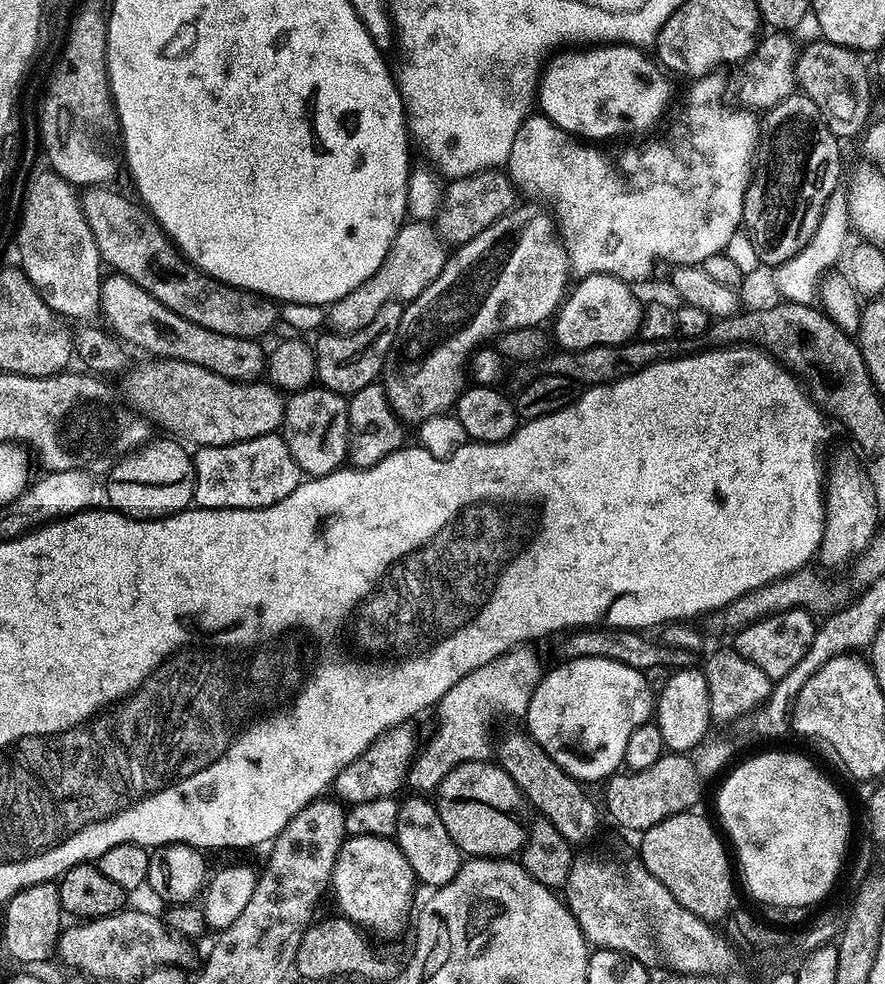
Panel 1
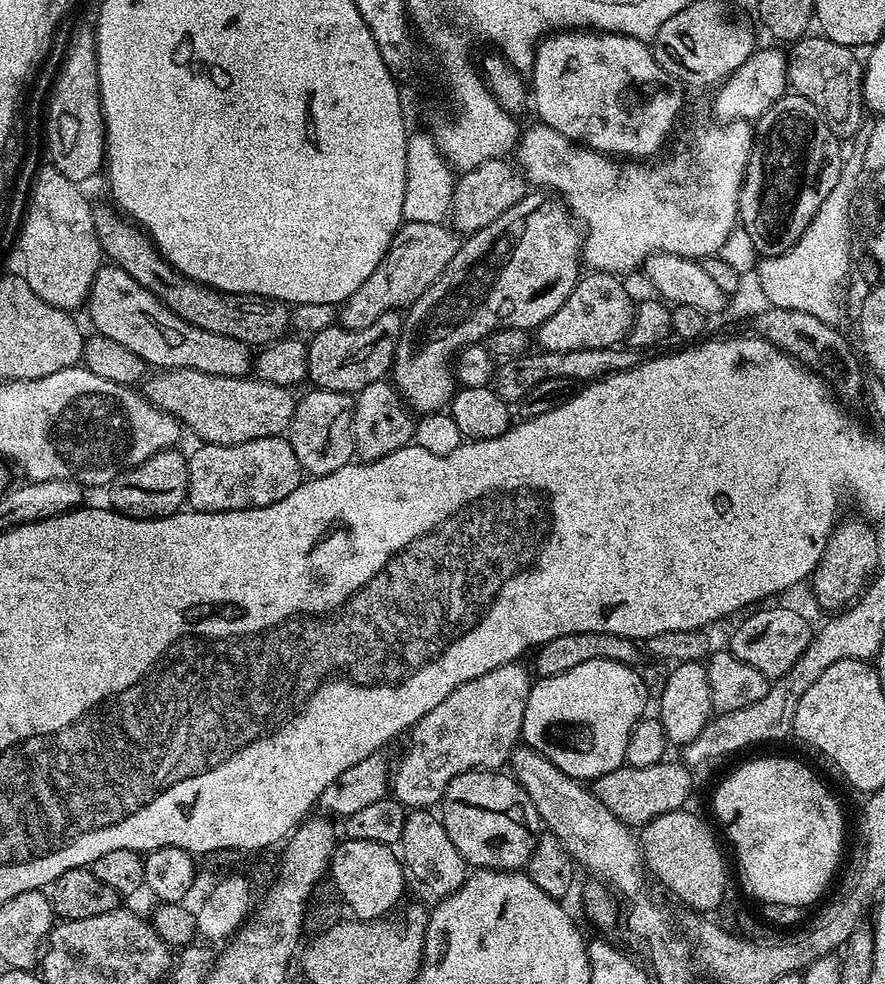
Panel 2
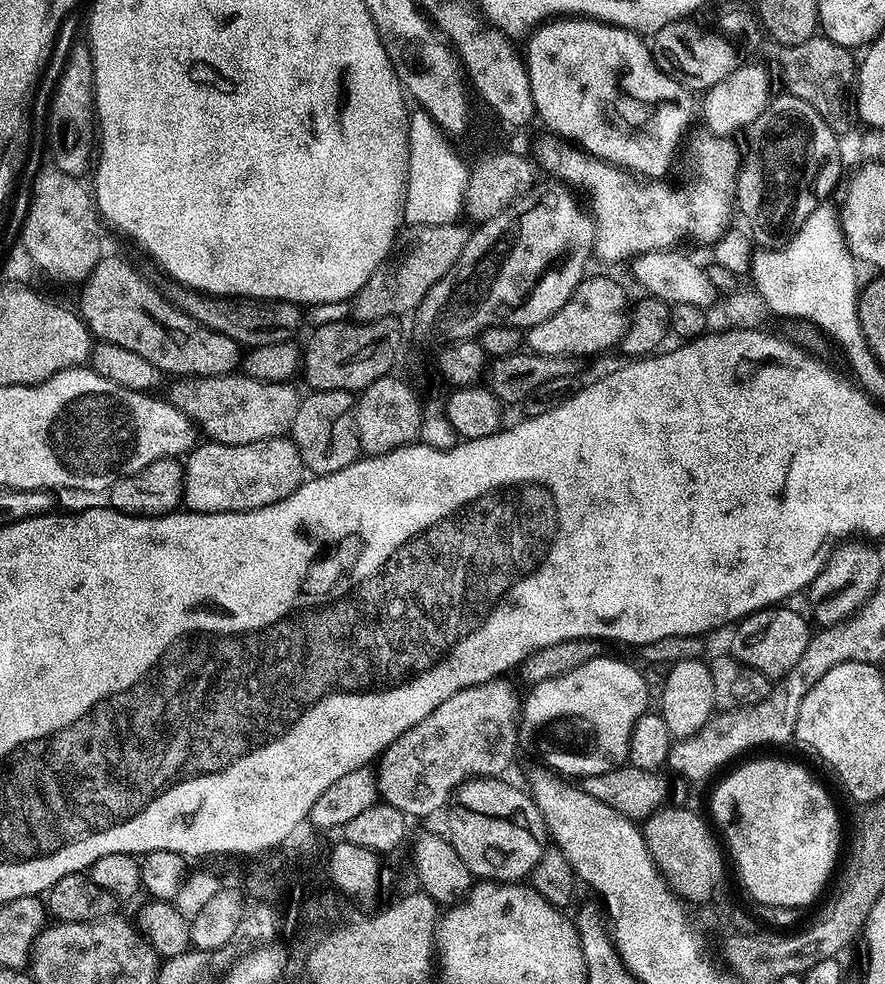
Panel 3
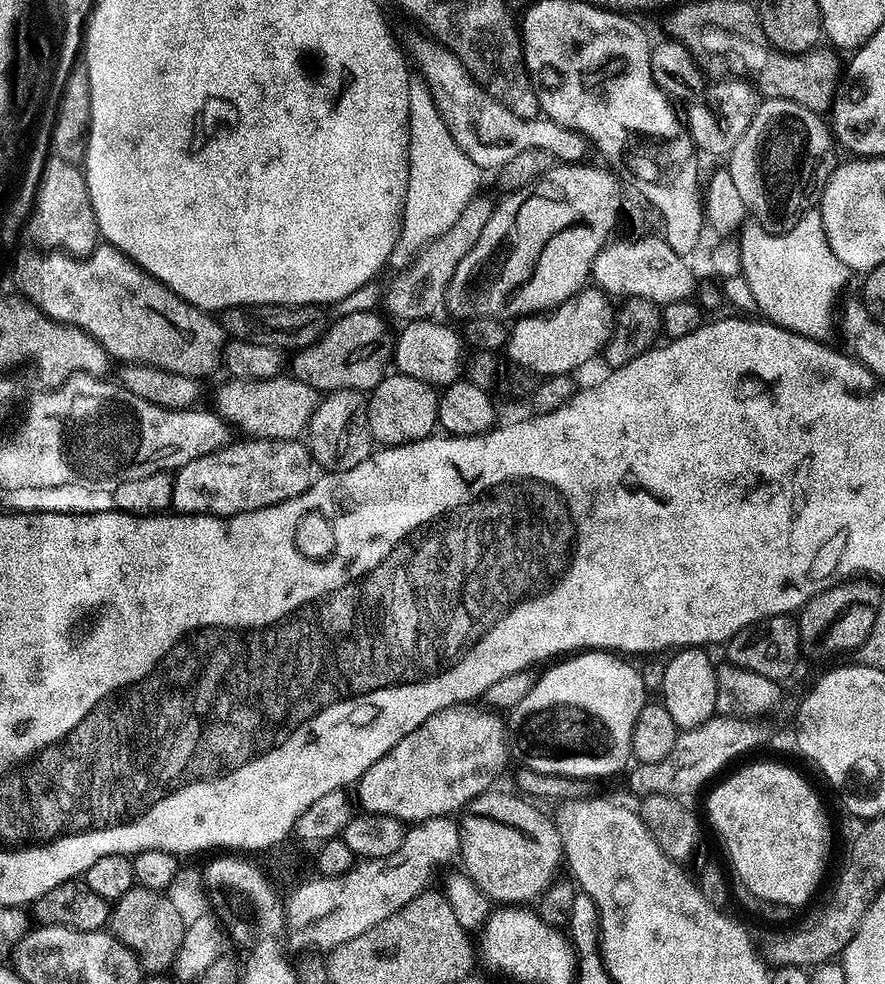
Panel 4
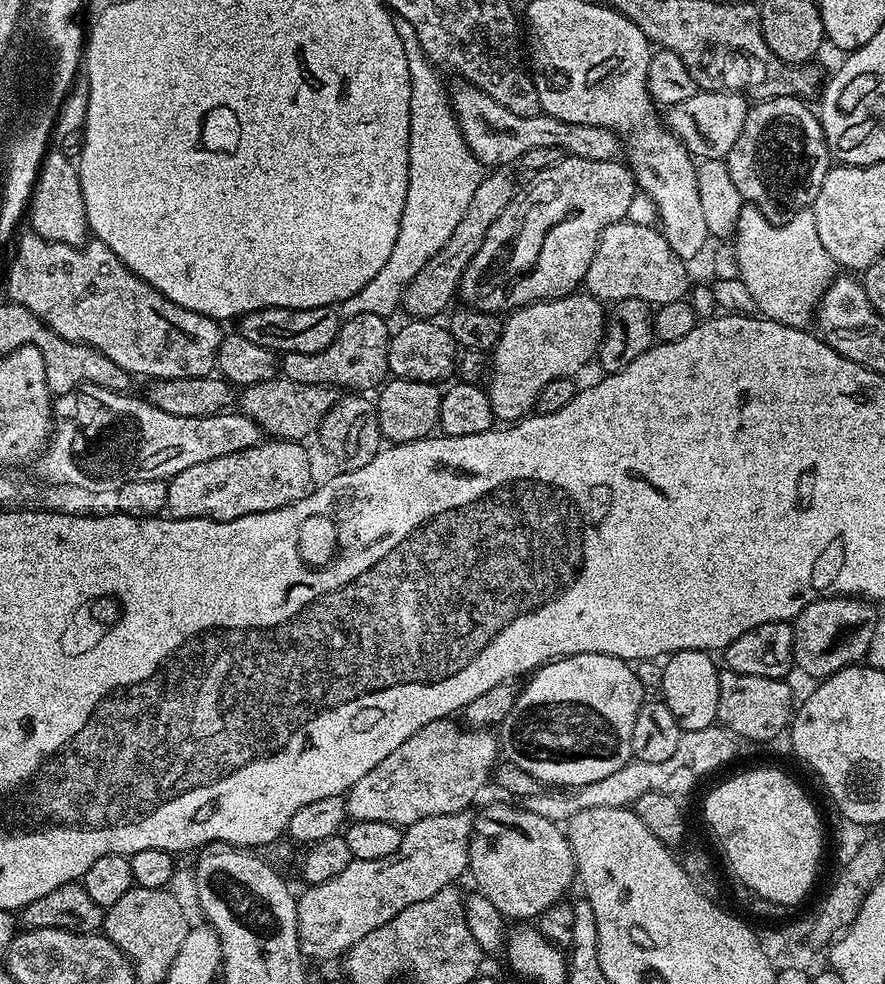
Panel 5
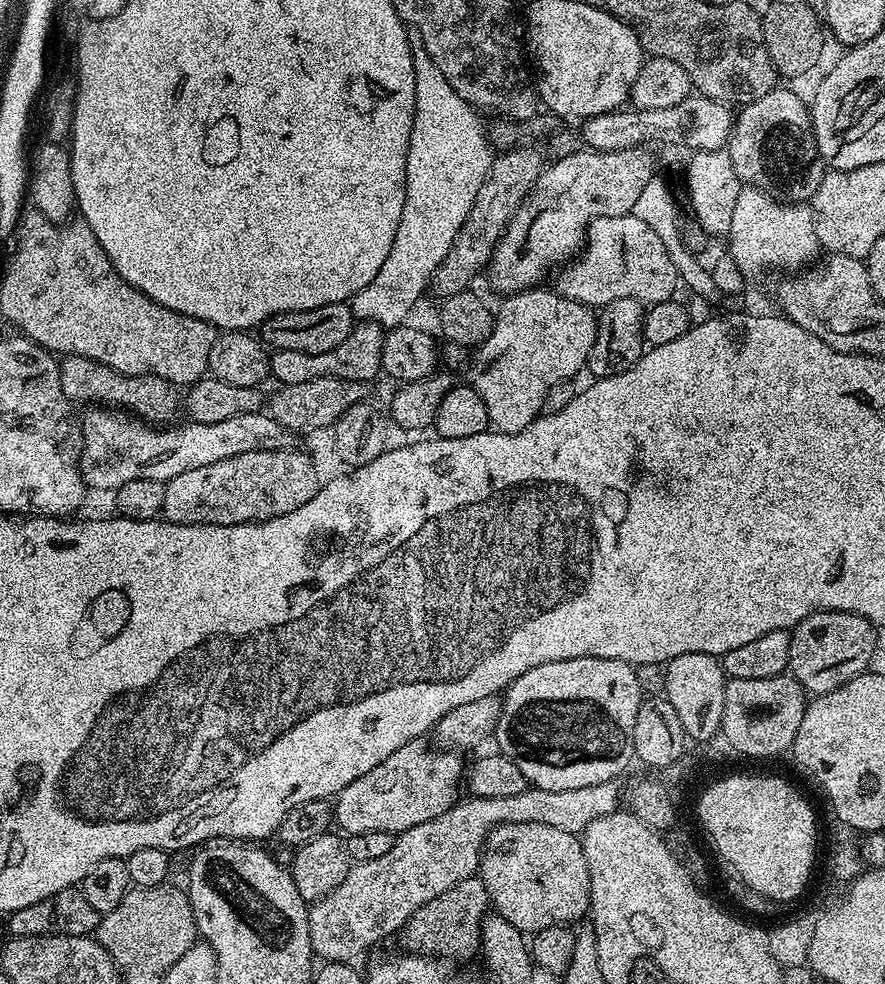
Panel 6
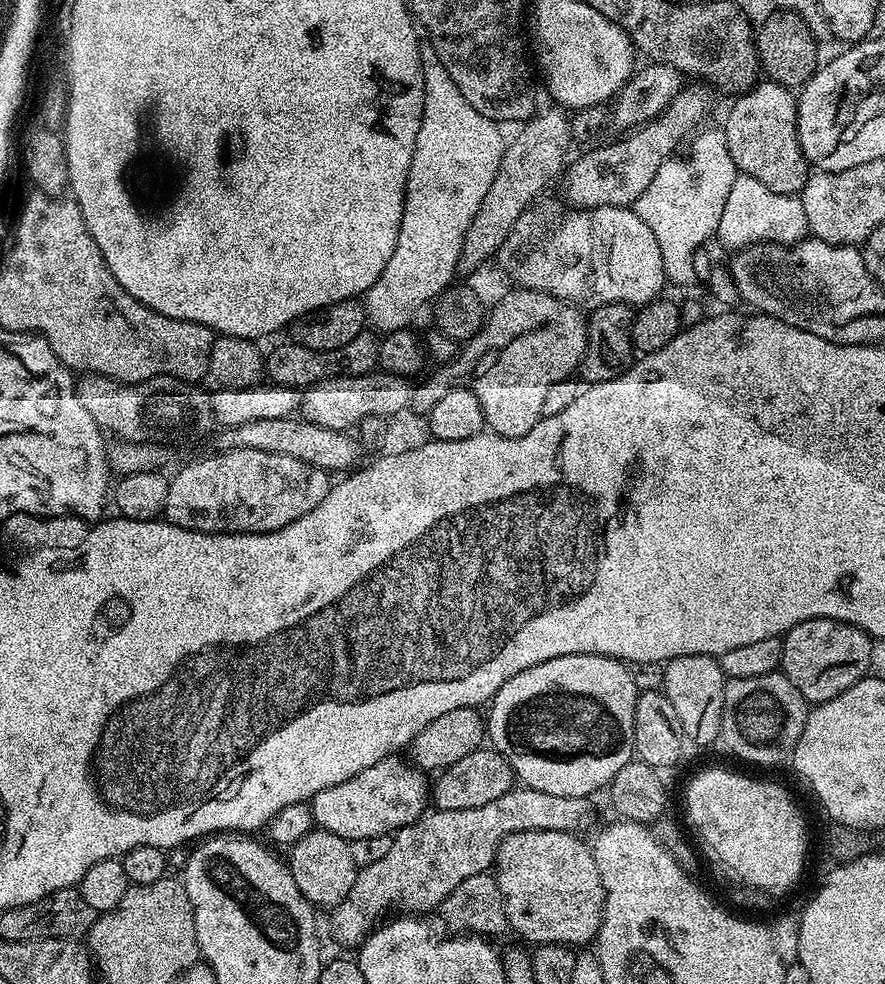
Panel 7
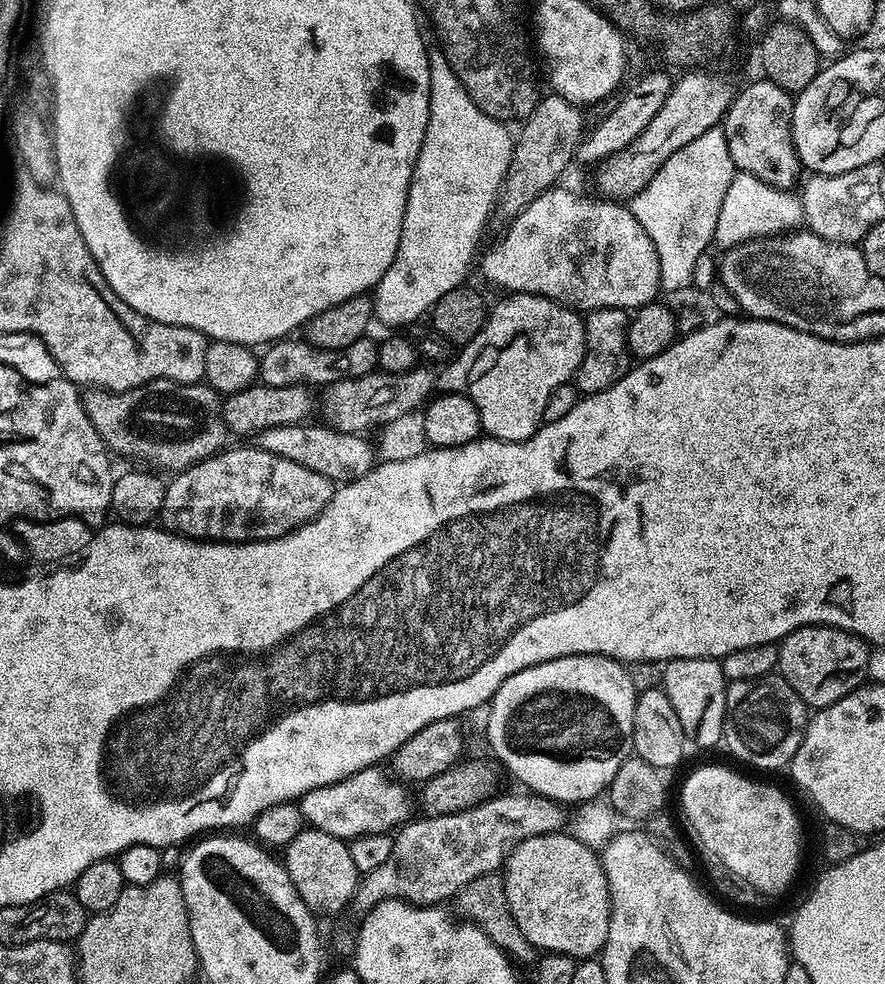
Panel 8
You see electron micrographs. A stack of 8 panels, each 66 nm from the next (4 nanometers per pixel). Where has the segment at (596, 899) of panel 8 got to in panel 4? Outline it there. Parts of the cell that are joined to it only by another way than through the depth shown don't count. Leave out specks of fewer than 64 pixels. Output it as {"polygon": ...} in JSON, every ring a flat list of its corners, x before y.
{"polygon":[[489,790,475,796,459,817,458,860,459,863,464,863,463,871,489,901,499,902,504,906,520,906,543,896,557,875,556,867,559,864,561,867,562,864,560,835,555,819,549,813,547,816,546,813,539,812,536,809,539,807,531,799,515,791,496,791]]}

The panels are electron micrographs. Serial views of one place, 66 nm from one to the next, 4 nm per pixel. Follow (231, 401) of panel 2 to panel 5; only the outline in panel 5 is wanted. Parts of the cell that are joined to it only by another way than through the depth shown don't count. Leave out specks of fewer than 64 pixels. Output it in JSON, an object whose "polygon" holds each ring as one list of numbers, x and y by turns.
{"polygon":[[277,378,251,384,249,388,243,389,238,396,238,408,243,416,257,424,261,433,278,440,300,442,315,433,316,427,322,422,324,415,333,408,337,399,337,389,327,384,303,384]]}

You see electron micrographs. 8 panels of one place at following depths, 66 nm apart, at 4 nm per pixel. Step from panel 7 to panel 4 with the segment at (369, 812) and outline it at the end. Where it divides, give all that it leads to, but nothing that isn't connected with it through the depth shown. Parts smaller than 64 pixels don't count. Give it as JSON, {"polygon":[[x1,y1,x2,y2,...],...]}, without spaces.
{"polygon":[[469,702,456,704,453,708,426,718,426,722,418,726,418,730,410,730,410,734,406,734,406,738,402,738,398,746,378,758,378,762,374,762,374,766,370,766,366,774,362,774,358,782,359,807,365,812,386,814,405,822,423,822,433,820,435,816,451,817,459,813,475,796,489,791,495,785,492,783,507,766,508,756,510,760,510,733,505,721,499,720,495,715,499,716,487,707]]}

